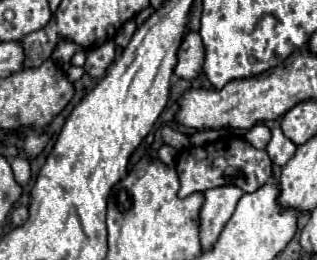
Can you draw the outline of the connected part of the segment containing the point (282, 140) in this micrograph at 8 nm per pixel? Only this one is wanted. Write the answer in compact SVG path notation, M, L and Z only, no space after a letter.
M273 128L273 136L271 136L271 140L269 140L265 150L267 150L269 158L273 160L273 164L285 166L293 158L297 146L279 128Z

